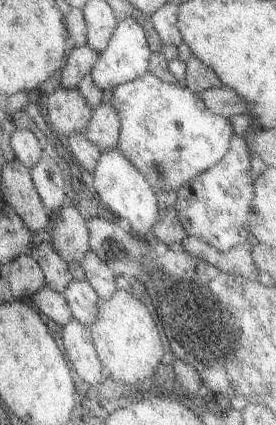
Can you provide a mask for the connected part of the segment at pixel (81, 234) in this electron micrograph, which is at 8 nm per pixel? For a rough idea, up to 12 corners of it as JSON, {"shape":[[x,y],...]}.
{"shape":[[74,207],[52,217],[50,243],[66,263],[89,250],[84,219]]}

